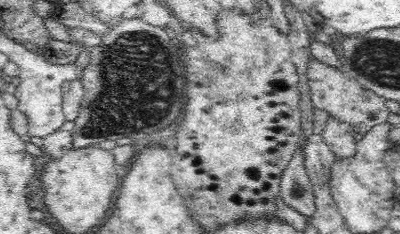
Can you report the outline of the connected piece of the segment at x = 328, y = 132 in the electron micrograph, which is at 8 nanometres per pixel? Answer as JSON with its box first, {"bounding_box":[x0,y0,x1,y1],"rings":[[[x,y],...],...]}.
{"bounding_box":[320,117,356,159],"rings":[[[330,117],[322,134],[320,136],[325,140],[325,143],[330,147],[337,159],[350,158],[355,155],[356,132],[349,124],[338,122]]]}

